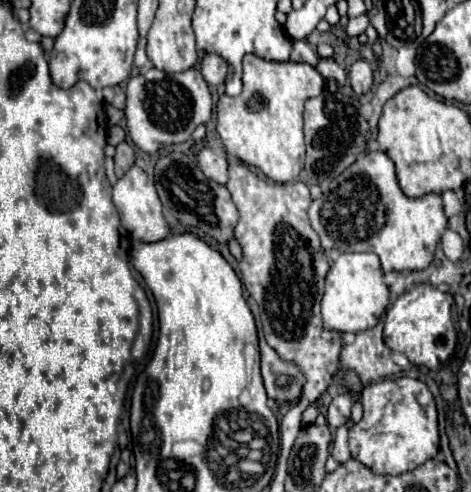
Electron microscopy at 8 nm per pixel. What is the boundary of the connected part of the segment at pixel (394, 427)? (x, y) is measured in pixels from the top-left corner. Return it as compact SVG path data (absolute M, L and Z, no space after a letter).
M410 377L366 385L364 417L348 431L352 457L378 475L400 475L436 457L440 445L437 408L430 389Z

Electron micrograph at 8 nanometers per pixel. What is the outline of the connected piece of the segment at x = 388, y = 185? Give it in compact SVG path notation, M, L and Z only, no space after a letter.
M372 151L372 153L358 157L358 161L354 165L350 165L340 177L336 177L328 185L328 193L324 195L322 205L320 205L320 201L312 201L308 215L310 215L310 223L312 223L314 231L318 233L324 249L372 251L380 257L384 273L426 269L434 259L442 231L448 227L442 197L436 193L428 193L418 199L406 197L396 181L394 161L384 151Z

